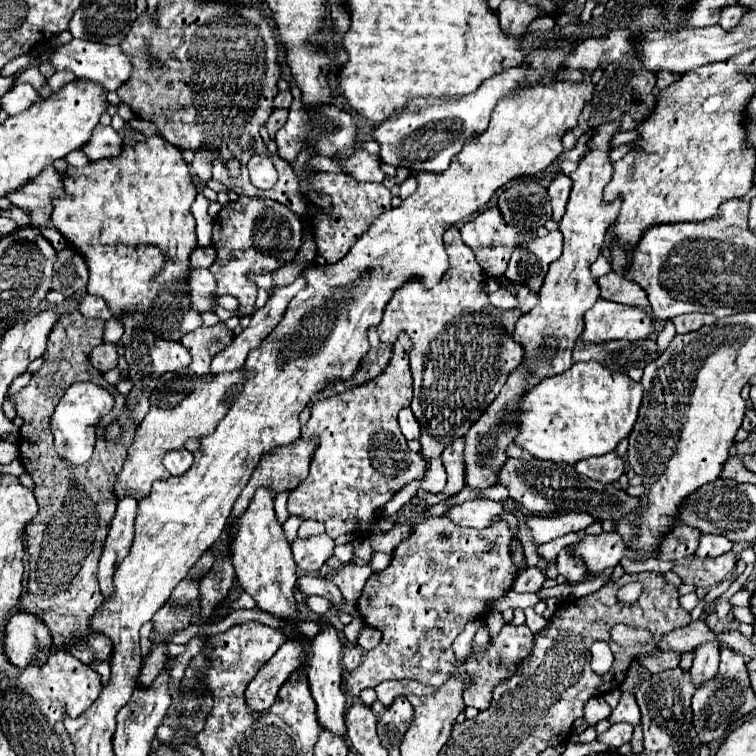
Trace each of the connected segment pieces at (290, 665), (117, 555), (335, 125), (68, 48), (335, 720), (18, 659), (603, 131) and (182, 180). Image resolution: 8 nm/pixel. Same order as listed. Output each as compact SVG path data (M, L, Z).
M286 641L274 653L274 657L256 673L256 677L248 683L244 691L244 699L250 711L264 713L270 709L270 705L276 701L276 693L282 687L282 683L300 665L302 655L302 641Z
M132 497L118 499L116 517L110 525L108 539L102 549L100 567L98 567L98 583L100 583L100 593L104 599L110 599L114 595L112 575L116 571L116 565L128 555L128 551L132 547L136 507L138 507L138 501Z
M292 87L290 89L292 95L294 95L294 101L292 101L292 107L290 107L290 115L288 115L288 121L286 125L276 133L276 145L278 145L278 157L282 157L284 161L292 163L298 155L298 151L304 147L304 145L314 145L318 149L320 155L324 157L332 157L336 151L344 149L344 147L350 147L356 143L356 125L354 125L354 119L338 109L336 105L324 105L324 107L314 107L310 111L302 109L302 103L300 103L300 89L298 87Z
M72 39L70 43L58 47L58 51L50 55L50 61L58 71L70 69L78 79L92 79L104 85L108 91L116 91L118 87L122 87L132 71L130 57L120 49L120 45L104 45L104 43L84 41L84 39Z
M322 625L322 631L312 639L312 649L310 649L310 665L306 671L308 677L308 685L310 685L310 693L312 699L316 703L316 717L322 729L336 733L340 737L346 737L344 731L344 711L346 711L346 697L342 693L342 641L338 637L338 631L330 625Z
M14 613L10 623L6 625L6 657L12 665L16 665L18 669L24 669L28 665L44 665L48 659L48 649L50 649L52 637L48 635L48 627L44 627L44 623L40 623L40 619L32 617L32 615L22 615L22 613Z
M606 123L590 139L590 151L578 163L578 169L570 173L572 193L566 207L566 213L558 225L564 235L564 251L558 261L554 261L546 273L544 285L538 293L538 305L522 315L516 323L514 341L522 345L524 357L520 367L516 367L506 385L502 387L496 401L488 405L484 415L470 427L464 437L464 465L466 465L466 485L470 489L488 489L498 483L498 473L504 467L508 455L508 445L514 443L520 427L522 415L522 397L536 387L542 379L558 375L572 367L572 351L576 339L584 331L584 313L600 299L598 279L590 273L590 265L598 259L608 223L616 219L616 207L608 207L602 201L602 187L612 179L612 161L610 161L610 139L616 135L618 123Z
M148 137L136 145L130 139L124 139L124 149L118 157L94 161L84 169L68 167L62 175L62 183L66 199L52 199L54 209L50 221L68 245L76 247L76 251L84 257L90 273L86 291L102 297L110 313L118 319L130 311L144 311L144 315L150 315L150 329L170 341L180 341L184 333L202 327L200 313L190 305L190 287L184 283L190 277L190 253L198 247L194 217L190 213L190 205L194 203L198 191L180 149L162 137Z

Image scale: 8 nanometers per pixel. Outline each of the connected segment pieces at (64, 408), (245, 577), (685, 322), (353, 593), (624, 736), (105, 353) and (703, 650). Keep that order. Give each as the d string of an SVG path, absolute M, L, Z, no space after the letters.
M74 383L70 387L70 391L64 393L64 397L60 399L60 403L52 415L52 425L50 425L54 443L56 443L56 451L60 453L60 457L64 457L76 465L86 463L92 457L92 449L94 449L94 441L96 441L96 427L110 413L112 405L114 405L114 399L106 389L102 389L94 383Z
M256 491L248 511L244 511L244 515L234 523L236 535L230 537L230 555L238 585L256 601L256 607L260 611L266 611L278 619L294 621L298 613L294 599L294 587L298 579L296 563L292 559L292 549L284 537L282 525L276 521L272 491Z
M688 313L688 315L678 315L672 321L676 325L676 333L678 335L686 335L686 333L698 331L704 325L712 325L716 321L716 317L714 315L706 315L706 313Z
M342 565L338 569L338 573L328 577L328 579L338 585L338 589L340 589L344 599L356 601L362 595L362 589L364 589L364 585L366 585L370 575L372 575L372 569L368 569L368 567L348 567L348 565Z
M614 723L606 733L598 735L598 741L610 745L610 747L620 747L632 739L632 725L630 723Z
M102 343L102 345L94 347L94 351L90 353L88 359L96 371L106 373L118 365L118 345Z
M708 641L708 643L702 643L700 647L696 647L694 665L690 671L694 687L700 687L702 683L716 677L718 655L720 655L720 645L716 641Z

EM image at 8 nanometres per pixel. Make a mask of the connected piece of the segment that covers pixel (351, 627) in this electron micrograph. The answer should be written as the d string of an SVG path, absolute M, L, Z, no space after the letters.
M353 618L350 623L344 628L345 637L351 644L358 646L357 639L363 629L363 622L360 619Z

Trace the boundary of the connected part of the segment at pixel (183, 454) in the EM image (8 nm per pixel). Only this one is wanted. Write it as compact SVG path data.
M180 447L180 449L166 453L162 463L164 463L164 467L168 467L170 475L184 475L188 471L188 467L192 465L192 459L194 459L192 453L186 451L184 447Z

